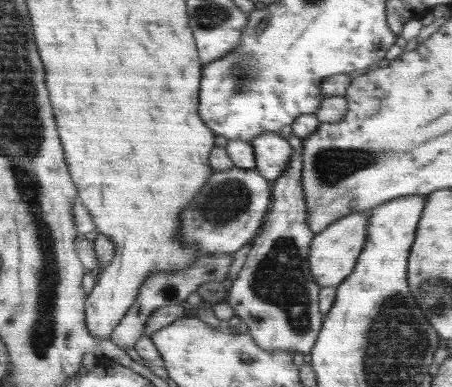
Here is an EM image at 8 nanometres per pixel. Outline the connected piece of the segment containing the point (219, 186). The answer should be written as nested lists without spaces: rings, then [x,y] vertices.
[[[236,167],[223,172],[214,171],[198,196],[181,212],[181,226],[177,233],[181,235],[181,239],[185,243],[197,245],[197,249],[203,256],[233,254],[237,250],[243,249],[245,244],[249,244],[255,236],[258,236],[257,230],[261,228],[261,222],[265,216],[268,216],[269,204],[271,204],[271,188],[269,188],[267,178],[259,171]]]

